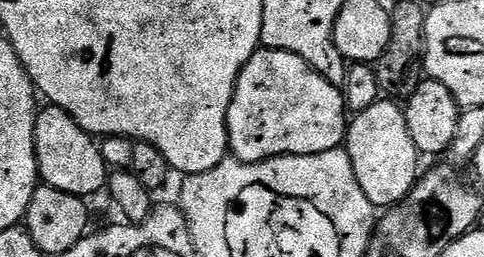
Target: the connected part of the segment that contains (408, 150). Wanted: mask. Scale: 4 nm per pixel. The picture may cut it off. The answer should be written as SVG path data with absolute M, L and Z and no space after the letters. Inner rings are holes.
M382 98L367 110L356 113L348 121L343 147L351 158L355 178L374 209L388 210L400 204L419 179L417 147L411 142L402 105L392 99Z

